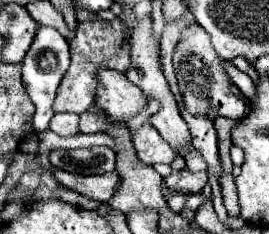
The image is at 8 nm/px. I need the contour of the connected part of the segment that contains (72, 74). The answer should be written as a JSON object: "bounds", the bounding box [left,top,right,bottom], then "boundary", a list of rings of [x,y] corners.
{"bounds":[52,18,130,114],"boundary":[[[120,18],[114,22],[106,20],[94,20],[94,22],[82,22],[76,28],[76,36],[70,40],[70,54],[72,64],[68,72],[64,74],[64,80],[58,86],[56,100],[52,104],[54,112],[74,112],[82,114],[92,104],[92,98],[96,96],[96,68],[108,66],[118,72],[126,72],[130,68],[130,48],[126,42],[126,28]]]}

